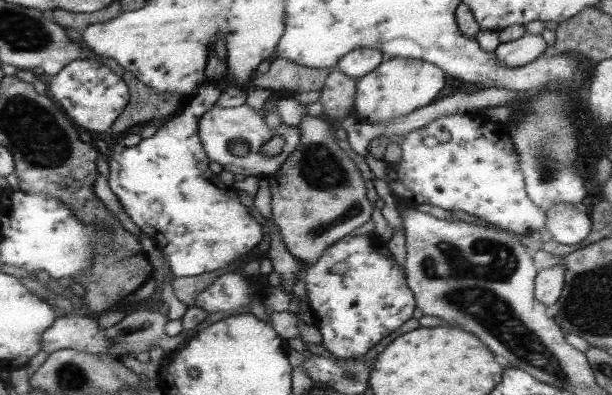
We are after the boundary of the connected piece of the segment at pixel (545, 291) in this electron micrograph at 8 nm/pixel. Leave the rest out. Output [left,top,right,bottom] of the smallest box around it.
[535,264,565,309]

